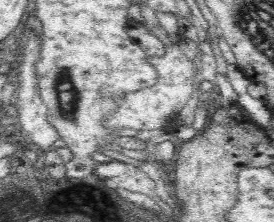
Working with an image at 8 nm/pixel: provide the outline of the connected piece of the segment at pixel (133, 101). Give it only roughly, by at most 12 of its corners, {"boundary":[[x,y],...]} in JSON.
{"boundary":[[160,23],[149,33],[163,43],[153,55],[152,88],[116,100],[108,126],[173,133],[194,92],[194,66]]}

